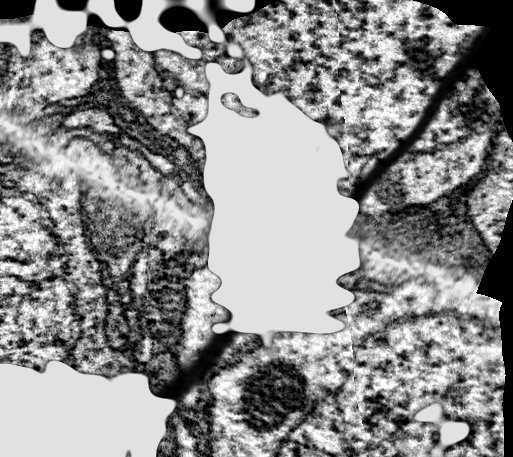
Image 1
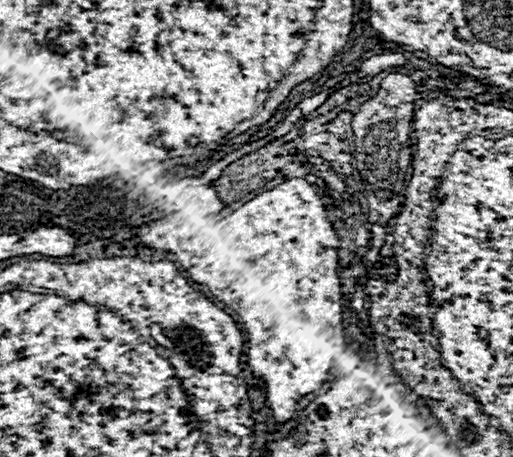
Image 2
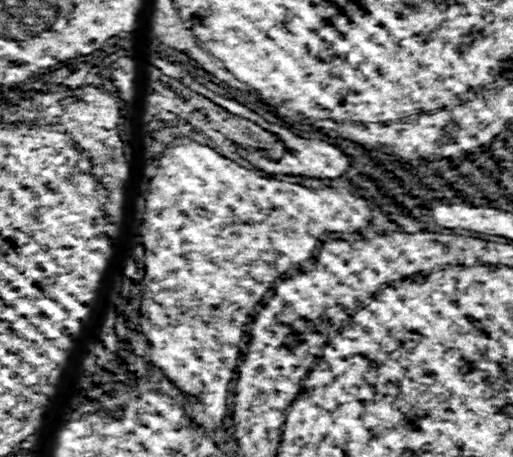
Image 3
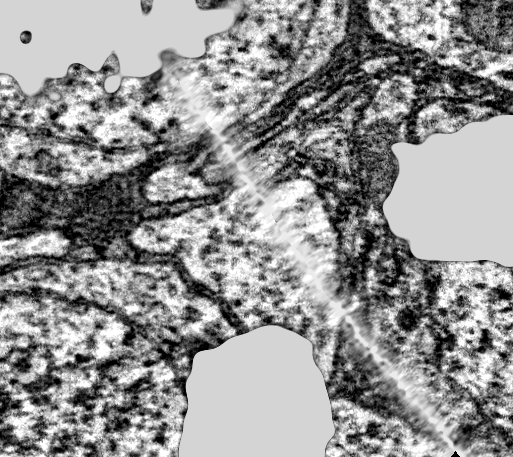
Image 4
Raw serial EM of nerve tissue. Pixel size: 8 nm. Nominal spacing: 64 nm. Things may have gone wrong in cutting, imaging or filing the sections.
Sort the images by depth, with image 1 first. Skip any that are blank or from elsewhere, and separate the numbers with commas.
1, 2, 4, 3

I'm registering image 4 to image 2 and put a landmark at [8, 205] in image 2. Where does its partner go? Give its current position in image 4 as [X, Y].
[11, 206]

